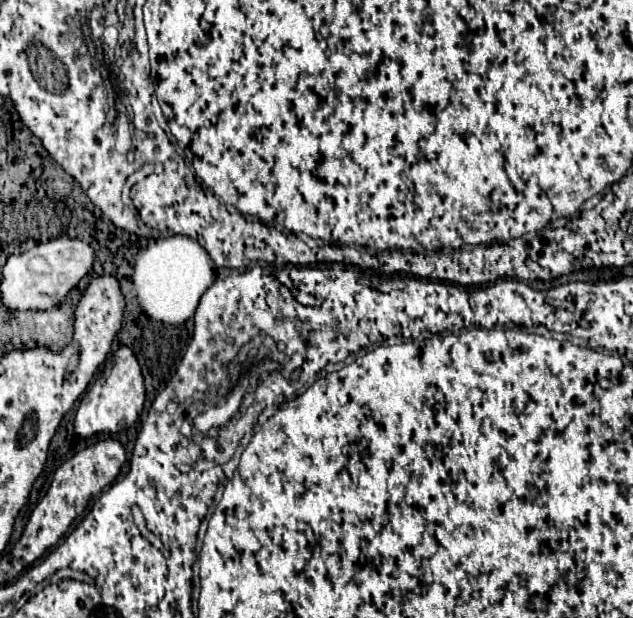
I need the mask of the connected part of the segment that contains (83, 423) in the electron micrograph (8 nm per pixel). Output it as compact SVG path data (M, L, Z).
M120 346L104 364L104 370L98 374L94 386L82 396L82 402L74 420L76 434L82 438L88 438L98 432L120 432L130 428L142 412L144 396L146 396L146 388L144 388L144 376L142 376L138 358L132 352L132 348Z

